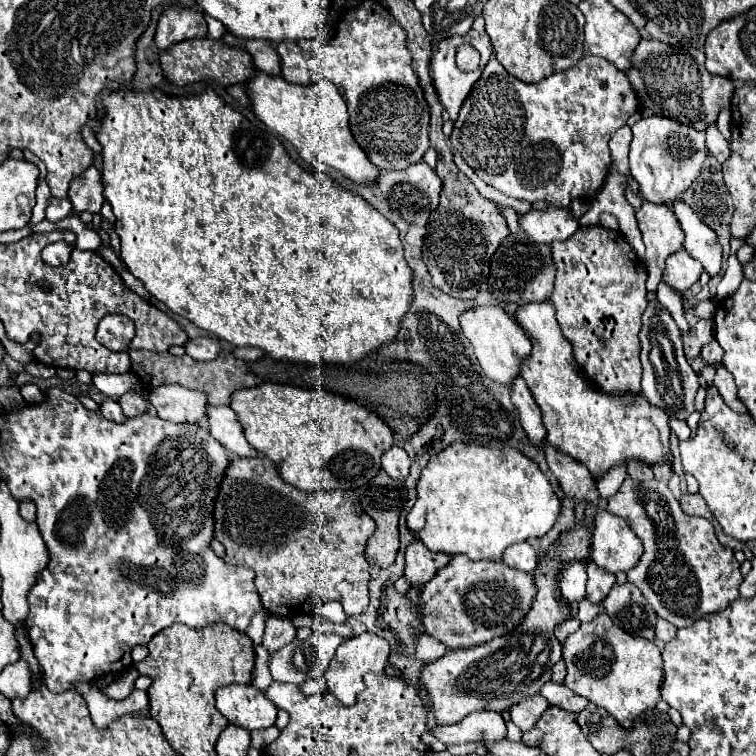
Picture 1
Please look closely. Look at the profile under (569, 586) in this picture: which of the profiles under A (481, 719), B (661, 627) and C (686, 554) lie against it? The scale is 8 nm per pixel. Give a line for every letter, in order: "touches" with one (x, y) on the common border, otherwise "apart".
A: apart
B: apart
C: apart

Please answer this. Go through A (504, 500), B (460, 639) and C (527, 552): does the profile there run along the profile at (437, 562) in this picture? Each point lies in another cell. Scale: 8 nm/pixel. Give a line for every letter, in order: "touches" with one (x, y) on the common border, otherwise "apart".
A: touches (433, 549)
B: touches (436, 573)
C: apart

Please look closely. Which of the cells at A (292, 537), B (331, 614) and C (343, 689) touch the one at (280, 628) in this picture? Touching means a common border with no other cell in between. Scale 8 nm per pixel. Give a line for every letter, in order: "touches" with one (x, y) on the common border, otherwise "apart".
A: touches (281, 616)
B: apart
C: apart

